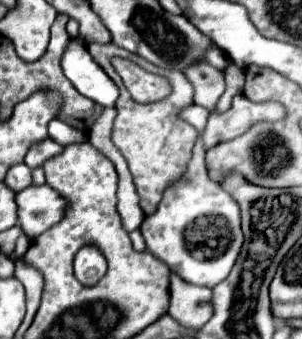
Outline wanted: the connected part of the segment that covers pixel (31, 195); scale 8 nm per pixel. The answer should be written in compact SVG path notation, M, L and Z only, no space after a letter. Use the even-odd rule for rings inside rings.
M32 185L16 193L18 203L18 225L22 231L36 239L40 233L56 225L64 217L66 201L48 185Z

